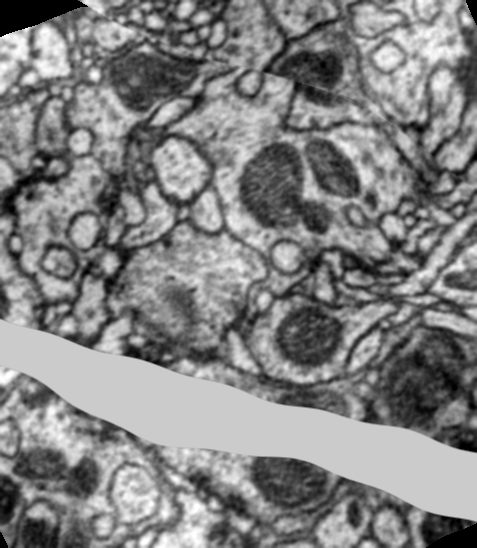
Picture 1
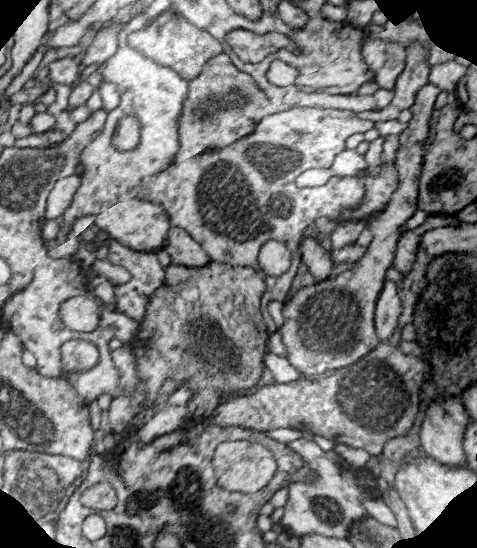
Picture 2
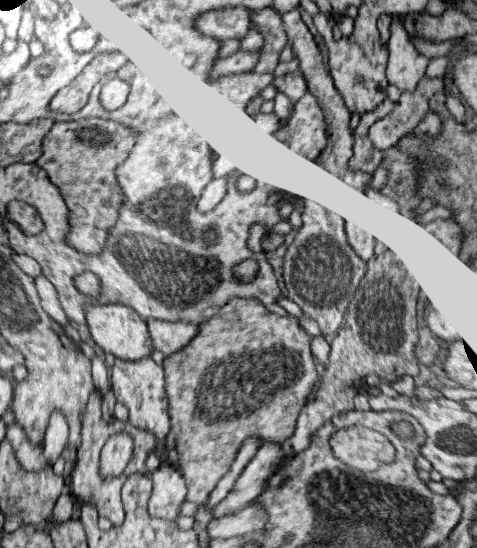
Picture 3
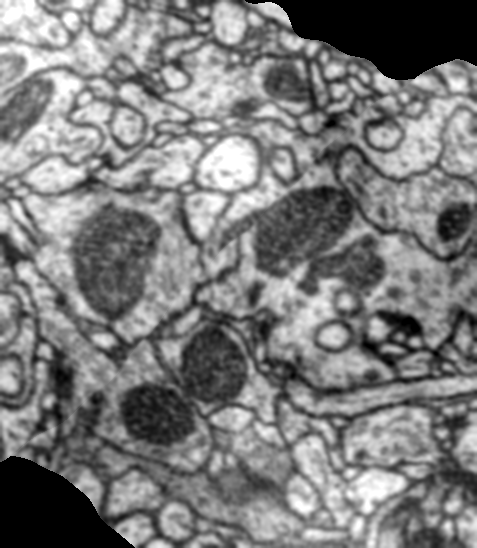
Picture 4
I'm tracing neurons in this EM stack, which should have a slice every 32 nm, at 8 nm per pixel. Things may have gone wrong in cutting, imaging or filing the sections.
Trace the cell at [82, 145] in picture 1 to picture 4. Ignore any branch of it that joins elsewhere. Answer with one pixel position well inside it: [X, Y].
[176, 80]

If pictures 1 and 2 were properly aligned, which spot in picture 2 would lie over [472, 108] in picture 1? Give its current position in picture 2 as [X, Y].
[409, 43]

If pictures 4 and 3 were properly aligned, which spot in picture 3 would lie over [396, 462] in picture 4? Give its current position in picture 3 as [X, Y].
[382, 53]

